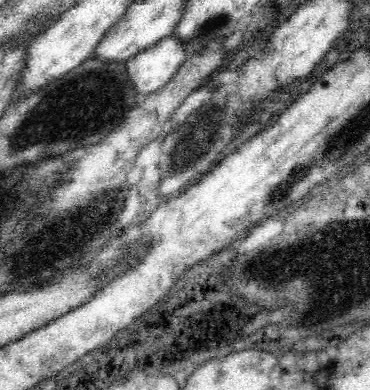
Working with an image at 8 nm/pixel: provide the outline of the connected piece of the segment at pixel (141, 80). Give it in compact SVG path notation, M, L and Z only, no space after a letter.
M165 37L126 61L128 75L138 93L154 93L164 87L188 55L181 39Z

